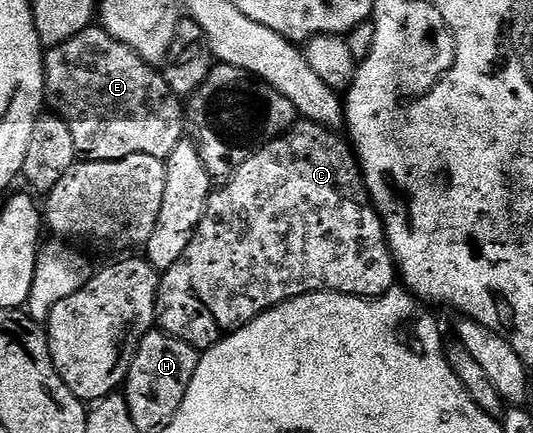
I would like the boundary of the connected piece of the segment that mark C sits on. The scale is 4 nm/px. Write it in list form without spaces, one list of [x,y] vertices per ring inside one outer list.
[[[295,122],[294,126],[284,132],[279,139],[274,139],[268,145],[261,147],[252,157],[248,157],[248,161],[244,161],[244,165],[238,167],[238,172],[219,186],[222,187],[219,191],[218,188],[211,190],[204,217],[188,249],[184,249],[184,257],[180,257],[180,261],[176,261],[172,269],[165,271],[158,284],[156,323],[161,330],[188,345],[205,349],[215,347],[221,339],[226,338],[233,331],[239,331],[268,309],[313,291],[335,291],[341,295],[359,295],[362,299],[376,299],[395,286],[394,257],[390,254],[389,245],[386,244],[386,231],[382,227],[382,218],[379,217],[374,202],[370,199],[370,193],[366,189],[366,181],[362,177],[362,168],[357,155],[354,154],[351,144],[343,136],[342,140],[338,134],[337,130],[321,127],[318,123]]]

